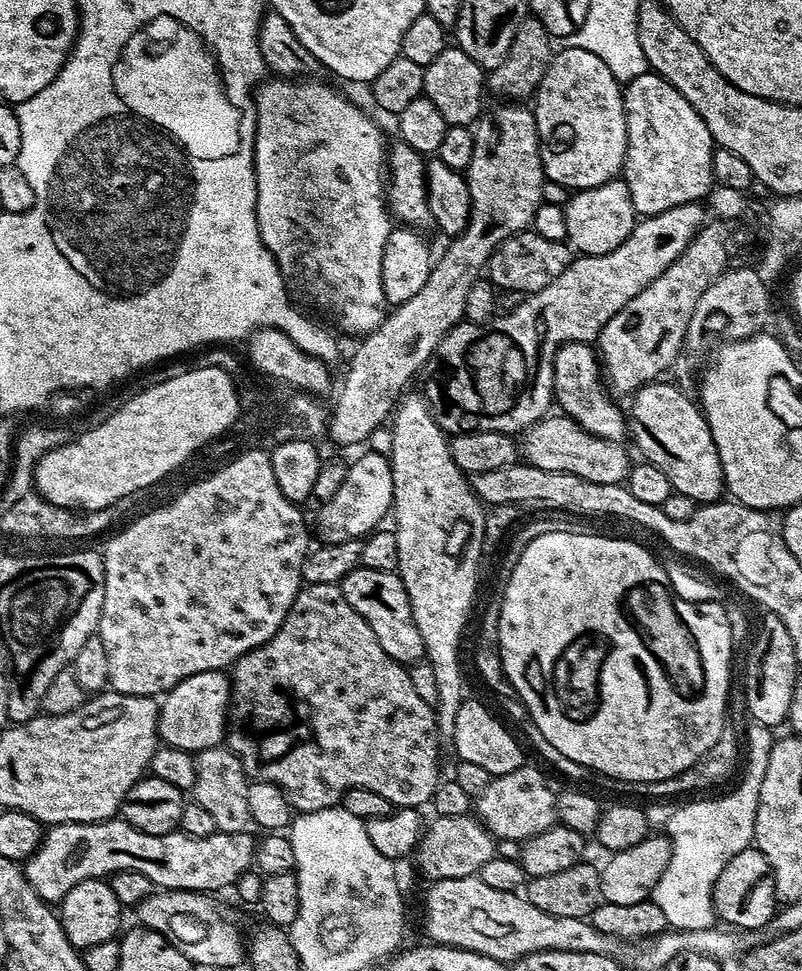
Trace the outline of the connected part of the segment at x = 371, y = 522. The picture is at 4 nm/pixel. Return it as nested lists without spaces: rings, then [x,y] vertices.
[[[368,452],[364,456],[364,460],[368,464],[376,464],[376,480],[372,480],[370,473],[364,472],[362,465],[351,465],[342,486],[338,486],[336,493],[319,505],[320,513],[316,516],[314,532],[315,535],[317,532],[321,536],[319,539],[325,544],[341,544],[347,540],[360,540],[379,525],[376,523],[379,522],[380,516],[389,515],[392,507],[392,495],[394,494],[394,478],[392,477],[392,466],[389,457],[385,453],[383,456],[380,452]]]

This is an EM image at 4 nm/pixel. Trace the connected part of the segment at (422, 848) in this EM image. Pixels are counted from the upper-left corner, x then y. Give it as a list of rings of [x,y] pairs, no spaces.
[[[475,815],[436,816],[433,824],[423,829],[415,844],[414,857],[421,872],[429,876],[429,881],[440,879],[466,878],[475,876],[496,857],[496,837],[484,829]]]

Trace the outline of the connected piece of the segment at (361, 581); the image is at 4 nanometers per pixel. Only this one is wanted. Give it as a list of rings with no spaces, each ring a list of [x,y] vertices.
[[[361,566],[350,570],[350,574],[346,574],[346,578],[340,581],[339,586],[346,602],[350,602],[350,606],[354,606],[354,610],[358,610],[358,614],[362,614],[362,618],[366,618],[370,630],[374,630],[374,638],[378,638],[382,650],[386,650],[386,654],[390,654],[390,658],[394,658],[405,666],[411,666],[425,659],[422,634],[418,634],[418,626],[414,622],[410,598],[406,594],[406,586],[402,582],[399,571],[370,570]]]

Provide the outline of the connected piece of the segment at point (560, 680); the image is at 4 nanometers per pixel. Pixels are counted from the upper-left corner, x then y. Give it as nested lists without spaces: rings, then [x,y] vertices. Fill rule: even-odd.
[[[582,630],[566,642],[562,654],[554,660],[550,674],[550,692],[558,704],[562,716],[572,724],[586,726],[594,712],[600,712],[602,694],[602,670],[614,654],[614,640],[602,630]]]

